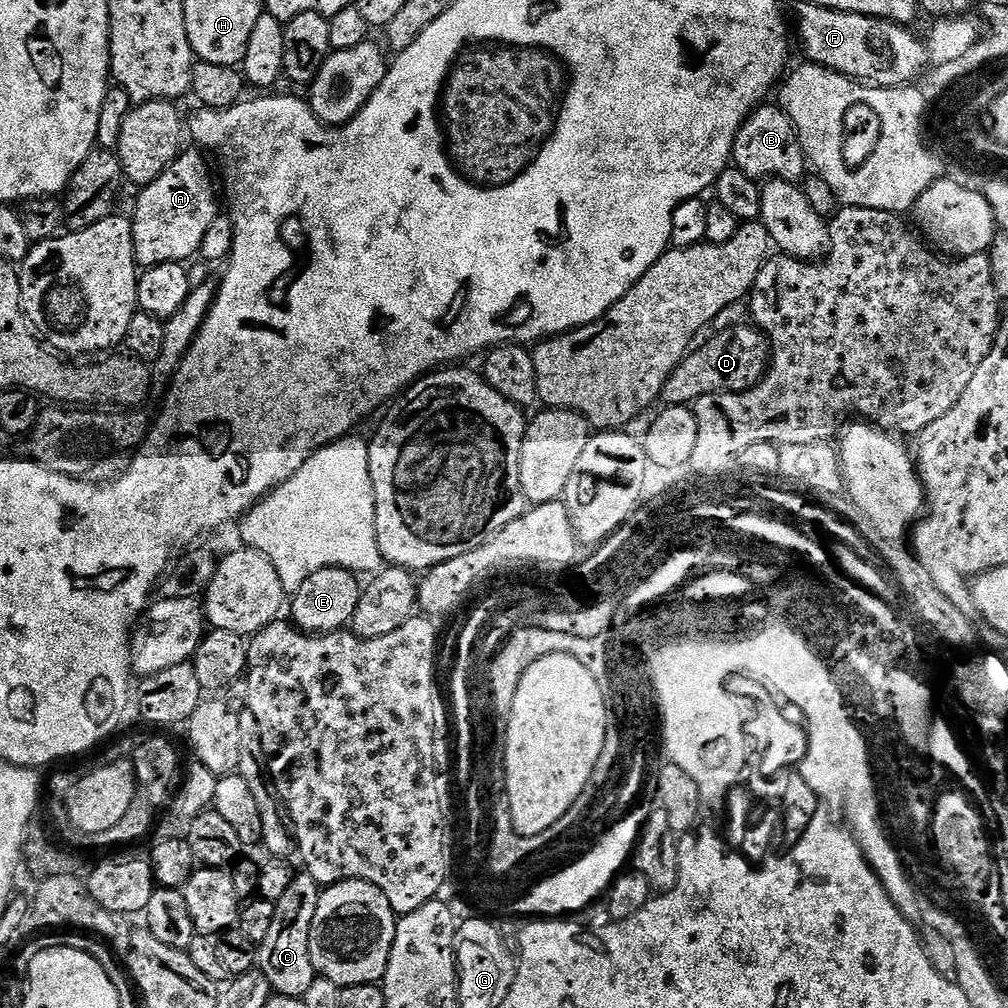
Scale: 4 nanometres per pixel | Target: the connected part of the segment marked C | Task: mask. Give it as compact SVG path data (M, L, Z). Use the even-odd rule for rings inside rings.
M296 874L282 898L275 903L276 912L270 922L270 930L264 941L258 944L258 971L270 982L273 993L278 996L303 997L317 978L314 962L310 962L310 926L314 922L314 910L318 910L322 885L312 876Z

